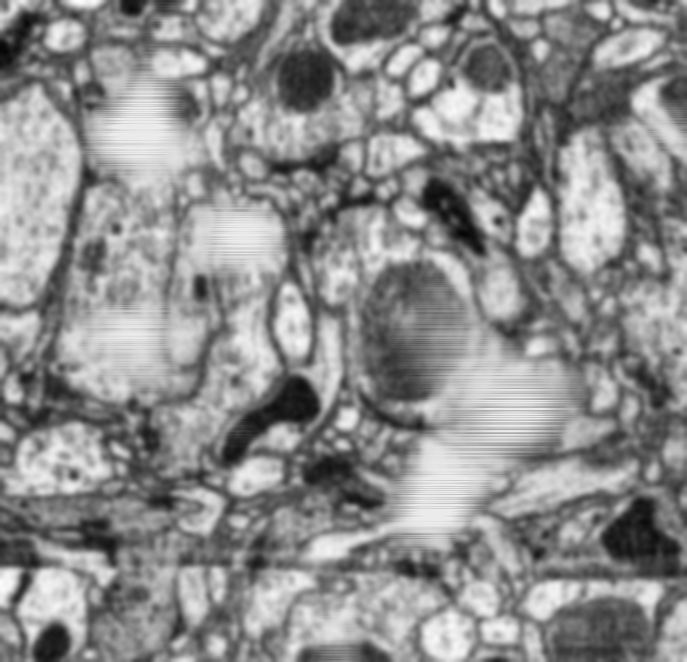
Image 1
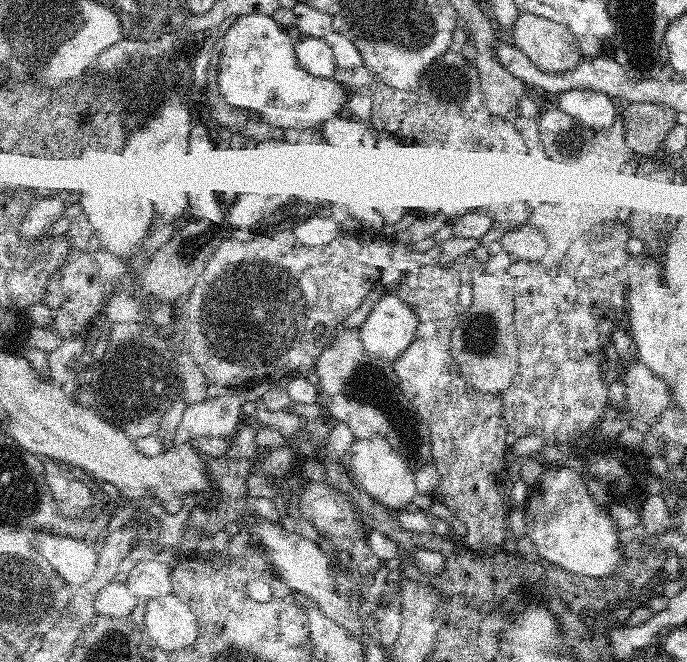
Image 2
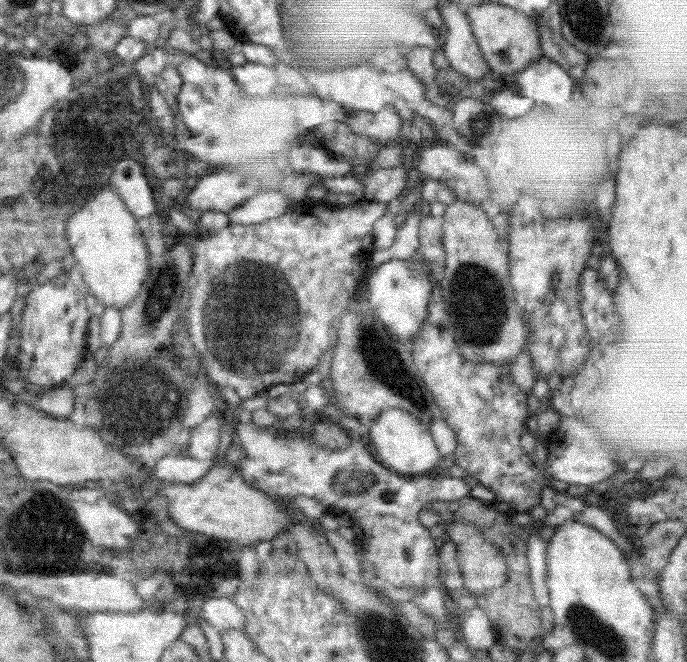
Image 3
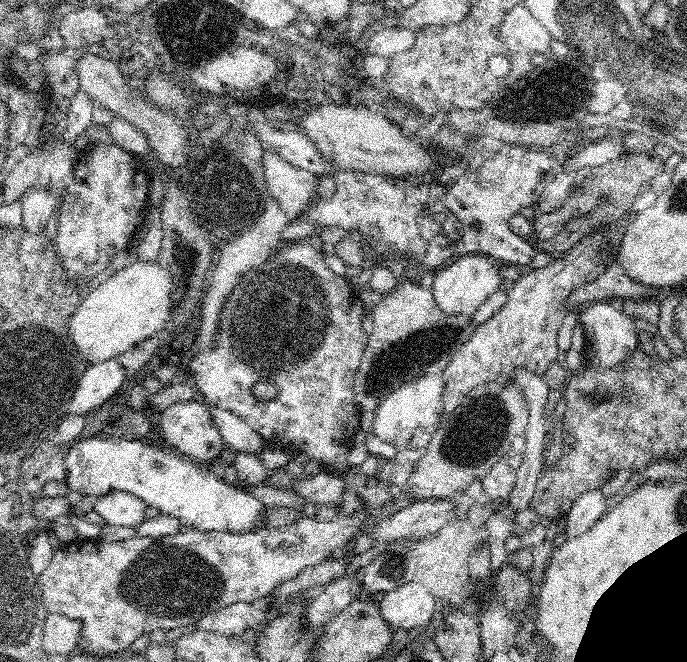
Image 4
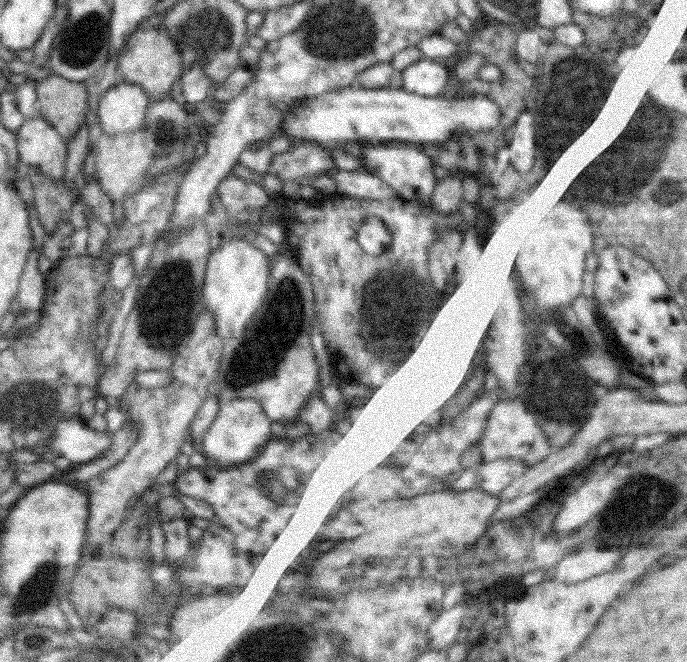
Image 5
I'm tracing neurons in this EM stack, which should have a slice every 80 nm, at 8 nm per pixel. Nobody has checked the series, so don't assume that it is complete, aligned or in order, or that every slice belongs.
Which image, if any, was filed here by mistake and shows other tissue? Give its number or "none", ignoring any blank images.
none

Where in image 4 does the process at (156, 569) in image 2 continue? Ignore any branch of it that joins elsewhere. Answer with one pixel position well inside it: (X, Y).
(394, 39)

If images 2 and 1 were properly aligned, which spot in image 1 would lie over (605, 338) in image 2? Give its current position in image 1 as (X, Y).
(83, 281)

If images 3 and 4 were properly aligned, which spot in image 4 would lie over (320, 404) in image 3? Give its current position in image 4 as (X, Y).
(385, 276)

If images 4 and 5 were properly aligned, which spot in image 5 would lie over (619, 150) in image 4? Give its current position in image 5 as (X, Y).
(131, 615)

